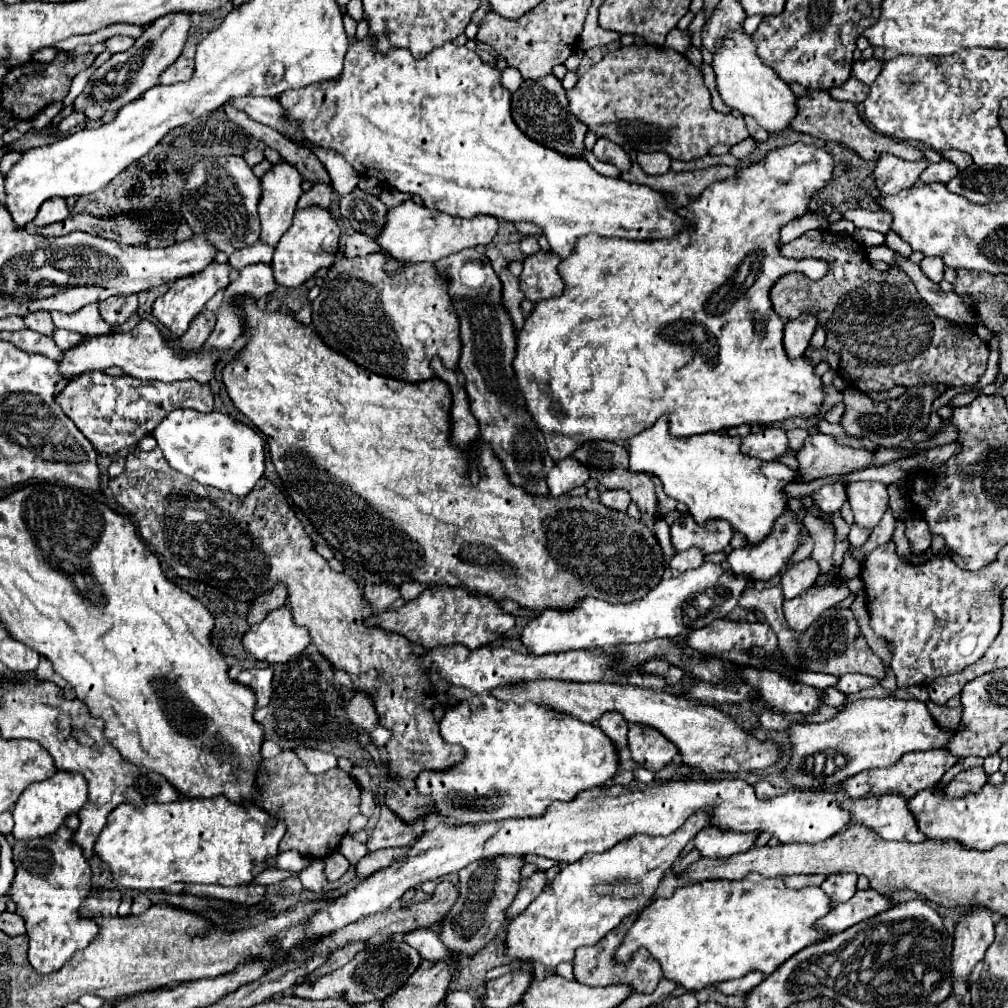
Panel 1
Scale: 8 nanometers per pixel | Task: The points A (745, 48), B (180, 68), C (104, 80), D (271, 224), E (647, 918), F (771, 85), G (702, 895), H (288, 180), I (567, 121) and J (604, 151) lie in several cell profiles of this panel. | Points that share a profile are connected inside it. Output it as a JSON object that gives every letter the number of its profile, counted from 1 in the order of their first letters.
{"A":1,"B":2,"C":3,"D":4,"E":5,"F":1,"G":5,"H":4,"I":6,"J":7}

